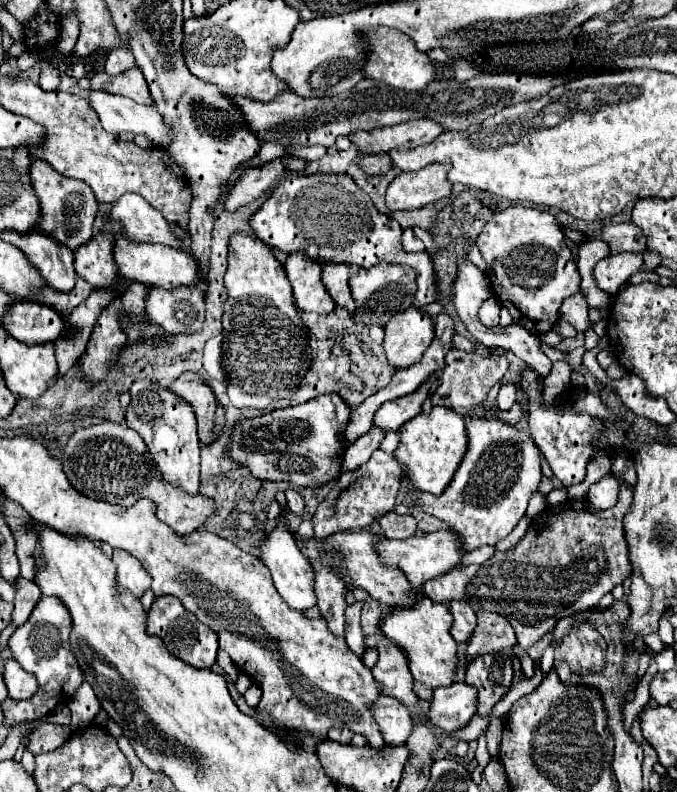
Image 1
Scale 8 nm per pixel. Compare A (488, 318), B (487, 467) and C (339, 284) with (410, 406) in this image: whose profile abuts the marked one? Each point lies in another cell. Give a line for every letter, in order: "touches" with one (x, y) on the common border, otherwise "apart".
A: apart
B: apart
C: apart

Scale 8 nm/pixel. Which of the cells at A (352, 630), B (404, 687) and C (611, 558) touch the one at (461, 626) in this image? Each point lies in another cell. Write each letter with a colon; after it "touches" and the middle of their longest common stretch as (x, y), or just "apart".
A: apart
B: apart
C: touches (463, 601)

